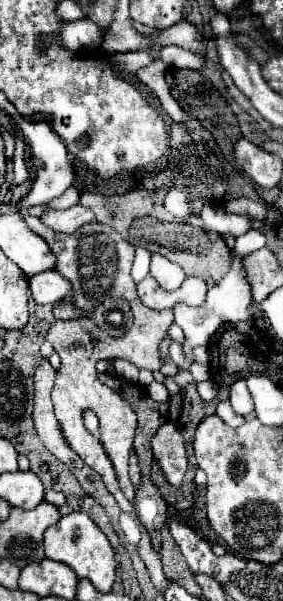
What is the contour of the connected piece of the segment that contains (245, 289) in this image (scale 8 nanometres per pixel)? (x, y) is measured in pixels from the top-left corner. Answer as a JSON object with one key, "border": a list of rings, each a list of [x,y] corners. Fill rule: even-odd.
{"border":[[[232,250],[234,260],[232,260],[232,270],[226,274],[226,278],[222,278],[218,284],[214,284],[208,290],[208,298],[204,302],[204,306],[200,308],[190,308],[186,304],[178,304],[174,306],[174,320],[176,324],[184,330],[186,334],[186,346],[184,346],[184,354],[192,360],[192,348],[198,344],[206,344],[208,338],[224,324],[224,322],[238,322],[238,320],[250,320],[250,306],[252,306],[252,298],[250,298],[250,284],[246,280],[246,276],[242,274],[242,260],[240,256]]]}

